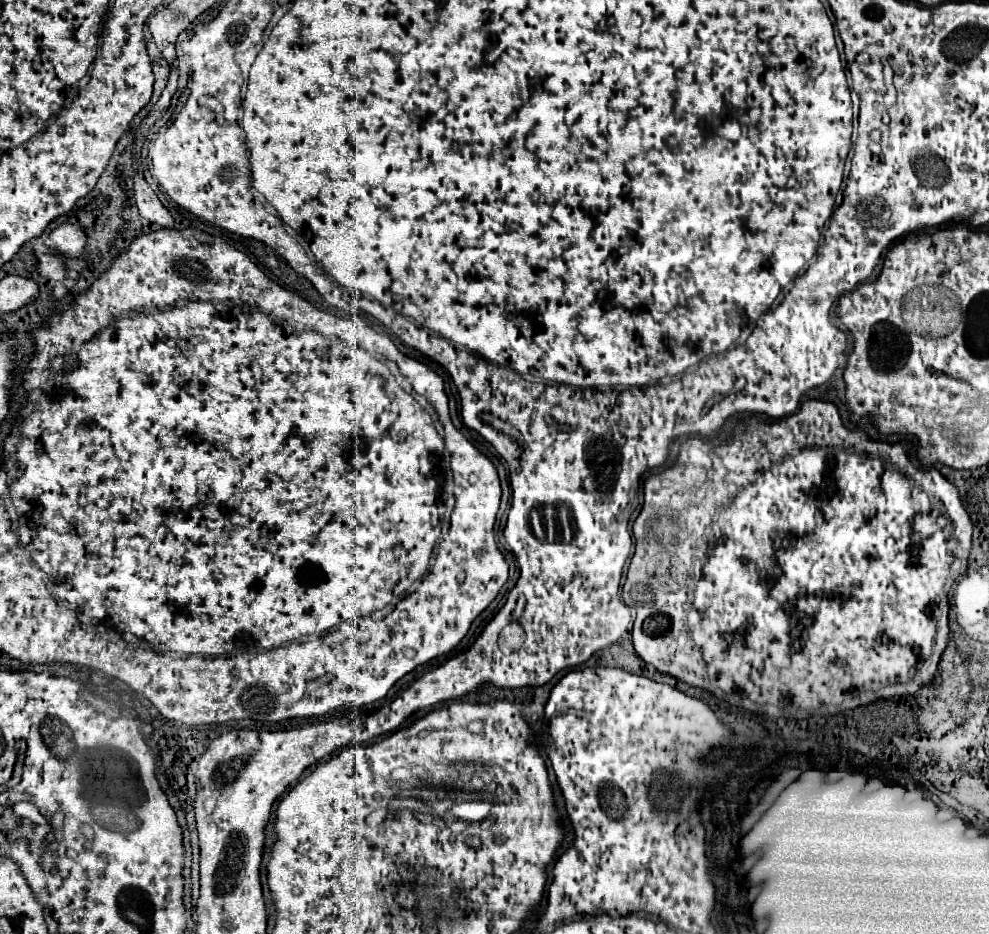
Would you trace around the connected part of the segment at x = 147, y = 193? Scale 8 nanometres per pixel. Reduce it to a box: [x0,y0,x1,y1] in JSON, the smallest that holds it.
[134,169,174,227]

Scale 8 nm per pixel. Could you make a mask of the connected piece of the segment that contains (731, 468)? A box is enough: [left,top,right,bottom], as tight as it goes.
[622,399,972,717]

